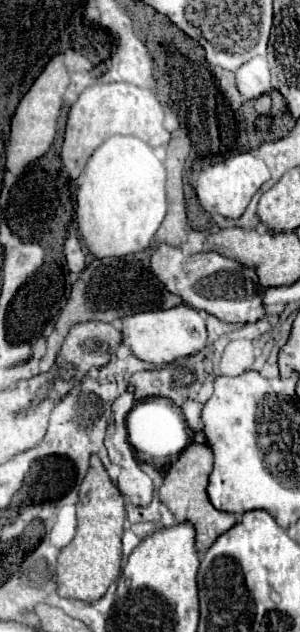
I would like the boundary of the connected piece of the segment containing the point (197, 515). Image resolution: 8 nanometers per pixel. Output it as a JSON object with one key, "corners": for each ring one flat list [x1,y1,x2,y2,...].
{"corners":[[190,443,182,455,178,457,178,461,172,463,172,467,168,469,166,477,164,477,164,485,158,491,160,501,172,511,172,515,176,517,178,523,192,523,196,529,196,549,198,553,206,553,206,549,210,549,210,545,230,527,236,525,236,515,232,513,222,513,218,509,214,509,214,505,210,503,208,495,206,495,206,487,208,487,208,475,212,473,212,451,208,445,198,445,198,443]]}

